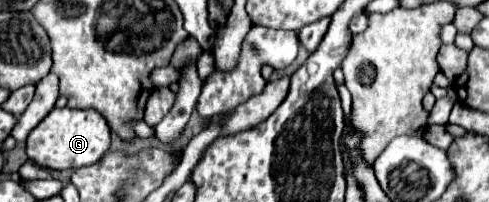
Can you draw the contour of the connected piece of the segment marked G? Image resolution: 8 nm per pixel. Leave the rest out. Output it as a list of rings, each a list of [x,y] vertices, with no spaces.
[[[53,109],[27,137],[27,157],[45,169],[77,169],[103,157],[111,145],[111,129],[93,109]]]

